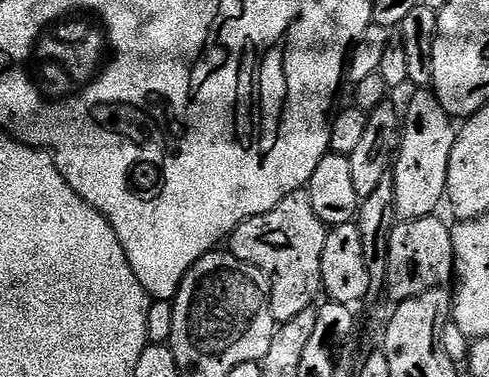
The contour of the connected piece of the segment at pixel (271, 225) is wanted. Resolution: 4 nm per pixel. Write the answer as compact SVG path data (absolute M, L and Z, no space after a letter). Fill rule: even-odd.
M303 188L280 200L272 212L244 220L230 235L229 253L260 268L269 278L275 323L293 320L300 316L300 312L311 309L319 301L323 293L322 257L327 229L320 216L316 216L316 208L312 208L309 189Z

